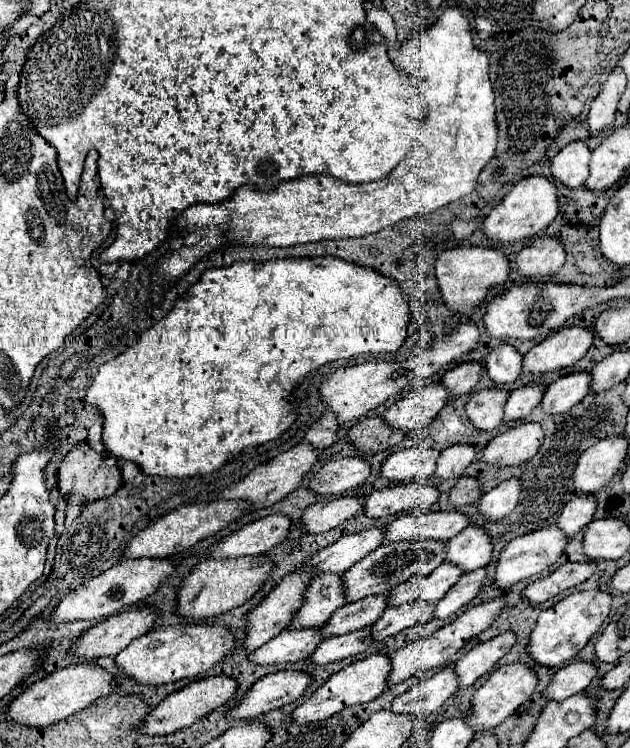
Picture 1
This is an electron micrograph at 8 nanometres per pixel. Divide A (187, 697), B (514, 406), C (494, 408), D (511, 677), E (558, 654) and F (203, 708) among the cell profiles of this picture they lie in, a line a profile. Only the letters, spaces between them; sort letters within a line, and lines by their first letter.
A F
B
C
D
E

